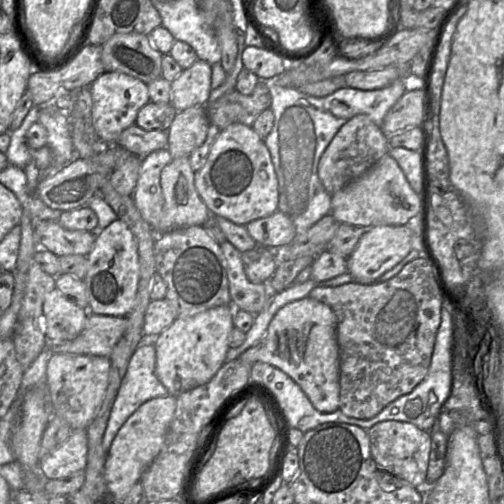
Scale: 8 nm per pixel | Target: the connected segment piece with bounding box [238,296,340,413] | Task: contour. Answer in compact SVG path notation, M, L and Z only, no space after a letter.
M308 296L280 308L263 339L238 359L249 365L265 362L280 369L301 387L317 411L331 413L339 409L340 393L336 327L337 319L331 307Z

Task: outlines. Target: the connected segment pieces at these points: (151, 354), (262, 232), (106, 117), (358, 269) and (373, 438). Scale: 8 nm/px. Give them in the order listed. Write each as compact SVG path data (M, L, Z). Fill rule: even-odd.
M153 343L140 344L129 360L127 371L121 382L114 404L112 406L107 426L102 439L103 450L108 453L119 429L126 420L146 401L169 395L168 390L155 374L156 350Z
M278 210L268 217L249 222L245 227L258 246L270 249L287 245L296 237L293 222Z
M104 72L90 85L92 123L103 146L116 146L119 135L135 124L139 110L149 101L147 84L121 72Z
M378 225L371 227L360 237L354 251L346 259L348 272L356 279L356 283L371 284L395 265L402 261L412 249L412 230L406 225Z
M386 420L376 423L367 432L371 455L377 464L412 486L416 487L425 481L431 450L429 431L408 422Z

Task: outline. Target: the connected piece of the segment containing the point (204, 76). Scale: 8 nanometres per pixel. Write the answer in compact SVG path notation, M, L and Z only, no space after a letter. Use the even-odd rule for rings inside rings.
M198 59L171 82L170 103L177 112L194 106L206 106L211 93L212 66Z

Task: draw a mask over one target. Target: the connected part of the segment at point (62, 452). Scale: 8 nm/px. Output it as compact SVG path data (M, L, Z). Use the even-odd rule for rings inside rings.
M86 429L72 430L70 436L55 450L43 456L39 469L44 479L61 479L84 470L87 463Z

